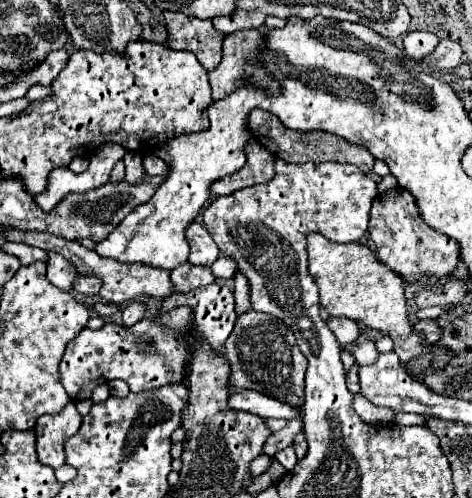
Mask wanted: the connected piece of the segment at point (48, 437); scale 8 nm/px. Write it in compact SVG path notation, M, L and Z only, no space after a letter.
M91 399L68 402L60 414L42 414L36 422L36 454L42 464L58 468L64 464L64 442L76 434L82 424L82 416L88 415L93 402Z

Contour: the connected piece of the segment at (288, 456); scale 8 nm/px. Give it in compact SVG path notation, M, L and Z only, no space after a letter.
M288 446L288 448L280 450L280 452L276 454L276 460L278 460L282 466L286 466L286 470L292 470L292 468L294 468L294 464L296 464L294 448L292 448L292 446Z

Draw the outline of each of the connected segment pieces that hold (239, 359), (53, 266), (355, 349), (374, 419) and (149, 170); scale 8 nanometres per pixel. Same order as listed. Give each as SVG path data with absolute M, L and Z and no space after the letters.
M242 314L236 320L236 326L224 344L224 356L230 362L230 380L228 386L248 386L272 398L286 398L286 392L304 392L304 374L306 358L296 346L292 330L268 316L268 314Z
M48 254L50 260L48 260L48 274L46 278L58 286L60 290L64 292L70 292L72 290L72 282L76 280L76 270L70 262L66 262L60 254Z
M366 340L362 344L348 344L348 346L344 346L344 350L348 350L354 356L356 364L360 364L360 366L372 364L378 358L378 350L376 350L372 340Z
M354 396L354 410L358 412L358 416L368 422L368 424L378 424L378 422L392 422L394 418L394 410L390 408L378 408L374 404L370 404L366 398Z
M154 154L146 156L142 164L144 164L144 168L146 168L146 174L148 174L148 176L164 176L164 174L168 172L166 162L164 162L164 160L160 160L160 158L158 158L158 156L154 156Z

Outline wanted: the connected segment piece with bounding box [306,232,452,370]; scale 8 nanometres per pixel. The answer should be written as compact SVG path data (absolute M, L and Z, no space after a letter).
M318 232L308 234L306 242L308 272L312 272L312 278L320 292L320 306L328 312L328 316L346 316L356 320L358 324L364 324L390 336L394 342L394 352L398 354L400 364L404 368L410 360L424 354L432 356L430 366L434 370L442 370L452 360L450 350L424 344L424 338L414 330L414 326L408 320L402 278L388 266L384 266L368 246L358 242L336 244L332 240L326 240Z

